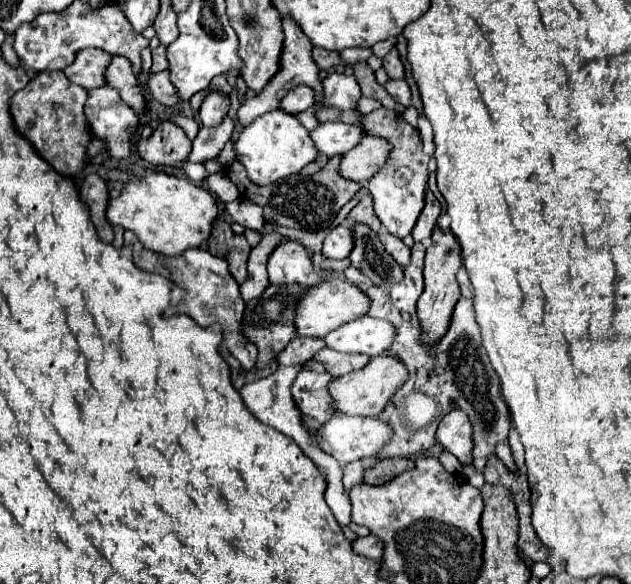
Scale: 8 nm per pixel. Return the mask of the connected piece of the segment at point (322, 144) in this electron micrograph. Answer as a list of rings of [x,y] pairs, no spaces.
[[[324,122],[310,132],[314,148],[328,158],[346,154],[346,150],[352,150],[362,136],[364,134],[358,126],[344,122]]]

